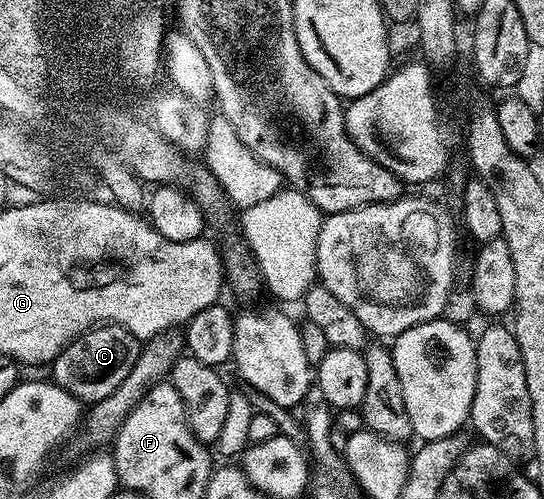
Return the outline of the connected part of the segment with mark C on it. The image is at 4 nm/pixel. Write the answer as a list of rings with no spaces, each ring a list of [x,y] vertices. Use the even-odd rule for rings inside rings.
[[[101,323],[92,329],[85,330],[51,362],[51,370],[53,369],[51,377],[56,385],[63,387],[71,395],[75,395],[82,403],[102,401],[113,394],[115,387],[119,387],[119,383],[123,383],[123,379],[127,379],[127,375],[131,375],[131,367],[135,367],[135,359],[141,354],[141,351],[142,346],[137,338],[132,337],[122,325]]]

